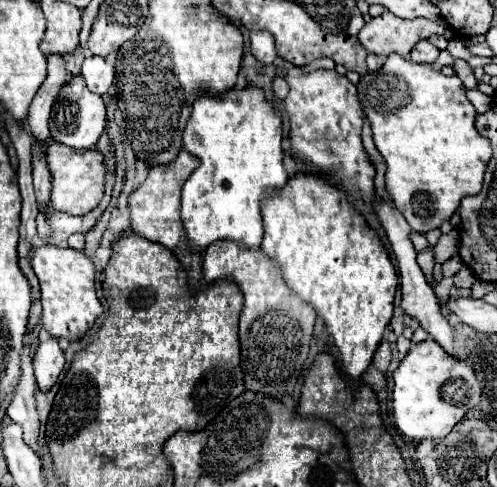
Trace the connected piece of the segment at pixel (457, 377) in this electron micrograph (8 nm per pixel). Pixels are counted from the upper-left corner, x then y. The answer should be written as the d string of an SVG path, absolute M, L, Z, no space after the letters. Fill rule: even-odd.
M430 337L410 347L408 355L394 371L392 389L392 413L394 425L400 435L414 443L422 439L446 437L452 427L480 401L480 385L474 371L464 361L458 361Z

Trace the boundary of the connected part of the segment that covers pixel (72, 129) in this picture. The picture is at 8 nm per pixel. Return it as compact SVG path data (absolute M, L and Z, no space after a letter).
M82 75L72 77L60 91L54 107L52 107L52 115L50 115L50 137L56 143L68 145L72 149L92 149L98 141L98 137L102 135L106 127L106 107L100 95L92 93Z

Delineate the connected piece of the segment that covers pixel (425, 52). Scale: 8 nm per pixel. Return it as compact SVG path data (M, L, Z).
M420 41L420 43L416 43L416 47L412 49L410 59L416 61L416 63L432 63L432 61L436 61L438 53L440 53L440 51L438 51L434 45L430 45L428 41Z

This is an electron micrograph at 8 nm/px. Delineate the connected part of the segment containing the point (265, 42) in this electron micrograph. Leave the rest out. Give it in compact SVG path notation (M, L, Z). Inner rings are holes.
M266 31L250 33L250 51L258 63L270 65L278 55L274 49L274 37Z

